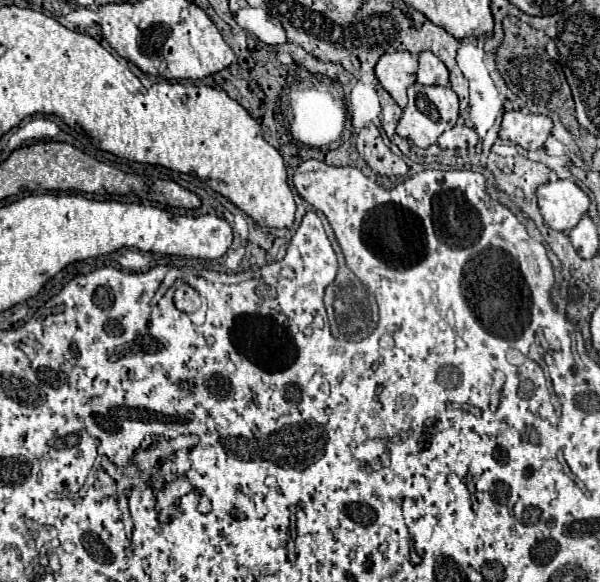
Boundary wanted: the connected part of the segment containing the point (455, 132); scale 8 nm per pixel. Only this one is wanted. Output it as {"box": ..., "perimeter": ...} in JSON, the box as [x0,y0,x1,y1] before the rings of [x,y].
{"box":[438,123,478,149],"perimeter":[[[458,123],[456,127],[444,131],[438,139],[438,145],[442,149],[466,149],[470,145],[478,143],[478,135],[474,129],[466,127],[464,123]]]}

